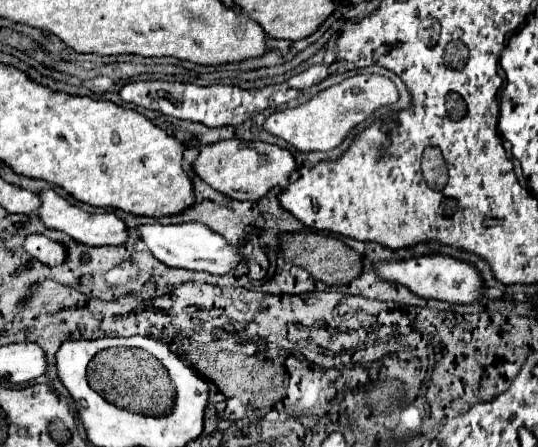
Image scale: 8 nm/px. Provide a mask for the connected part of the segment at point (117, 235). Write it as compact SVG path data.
M41 190L37 192L37 196L41 198L41 206L37 208L37 218L53 230L65 232L67 236L71 236L73 240L77 240L79 244L85 246L107 246L107 244L123 244L127 240L127 224L123 220L119 220L113 212L85 212L73 204L69 204L65 198L61 198L57 192L53 190Z

